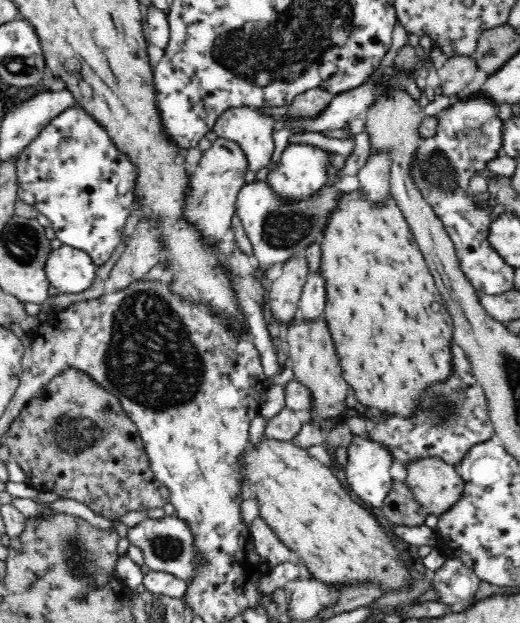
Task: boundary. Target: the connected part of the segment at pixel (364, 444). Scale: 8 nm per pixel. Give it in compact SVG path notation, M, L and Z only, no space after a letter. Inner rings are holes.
M354 437L347 450L346 478L350 490L372 508L380 509L390 492L392 476L390 466L393 458L389 452L369 437Z

